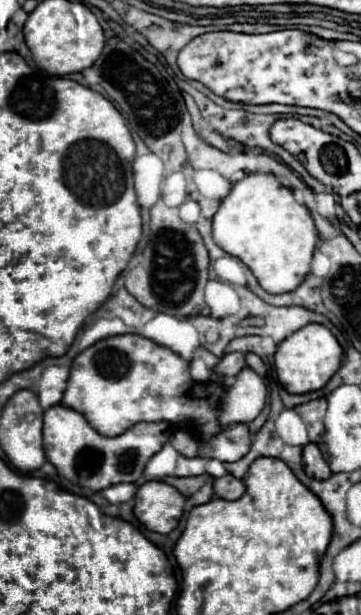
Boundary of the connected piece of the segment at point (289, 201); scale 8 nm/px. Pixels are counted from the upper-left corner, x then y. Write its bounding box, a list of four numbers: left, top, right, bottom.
[214,173,318,293]

